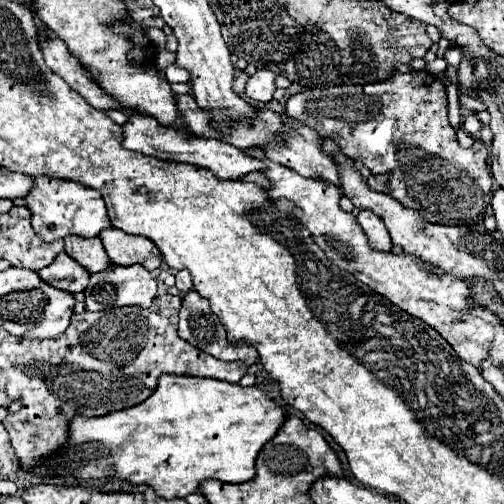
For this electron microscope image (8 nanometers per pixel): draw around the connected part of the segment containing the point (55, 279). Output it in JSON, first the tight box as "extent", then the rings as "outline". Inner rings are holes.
{"extent":[37,252,89,294],"outline":[[[59,252],[57,258],[53,260],[53,264],[41,268],[37,274],[41,276],[43,282],[47,282],[53,288],[59,288],[63,292],[69,292],[69,294],[83,292],[89,284],[89,272],[83,266],[79,266],[65,252]]]}

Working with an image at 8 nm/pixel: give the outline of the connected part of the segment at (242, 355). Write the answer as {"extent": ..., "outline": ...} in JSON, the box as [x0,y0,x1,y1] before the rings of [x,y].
{"extent":[179,290,257,366],"outline":[[[191,290],[189,294],[183,296],[183,306],[181,306],[181,310],[179,310],[179,336],[181,336],[183,340],[187,340],[189,344],[193,344],[195,348],[199,348],[199,350],[203,350],[203,352],[207,352],[207,354],[211,354],[211,356],[215,356],[215,358],[219,358],[219,360],[227,360],[227,362],[241,360],[241,362],[245,362],[247,366],[251,366],[251,364],[257,362],[257,350],[255,350],[253,346],[249,346],[249,348],[243,346],[243,350],[241,350],[241,348],[233,346],[233,344],[227,340],[223,324],[221,324],[219,318],[213,316],[211,310],[209,310],[209,302],[207,302],[205,298],[201,298],[195,290]]]}

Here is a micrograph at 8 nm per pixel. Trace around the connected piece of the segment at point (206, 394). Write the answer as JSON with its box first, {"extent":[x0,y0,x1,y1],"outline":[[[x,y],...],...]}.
{"extent":[37,374,285,498],"outline":[[[163,374],[159,388],[143,404],[97,418],[75,416],[69,424],[69,438],[65,446],[43,460],[37,472],[43,476],[75,476],[83,480],[115,478],[133,486],[147,484],[161,498],[185,498],[187,494],[197,492],[199,484],[207,478],[217,478],[231,484],[253,480],[255,458],[263,444],[277,434],[283,420],[285,410],[277,402],[269,400],[257,386],[243,388],[239,384],[221,380]]]}

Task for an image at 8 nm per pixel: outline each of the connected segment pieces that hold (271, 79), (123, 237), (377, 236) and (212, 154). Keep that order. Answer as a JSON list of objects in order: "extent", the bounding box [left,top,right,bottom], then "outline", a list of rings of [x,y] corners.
[{"extent":[245,70,275,104],"outline":[[[257,70],[249,80],[245,94],[257,104],[267,104],[275,92],[275,74],[271,70]]]},{"extent":[99,228,163,272],"outline":[[[105,228],[103,232],[99,232],[99,238],[101,238],[111,262],[117,266],[141,264],[143,268],[147,268],[151,272],[151,270],[159,268],[163,262],[159,248],[143,236],[131,236],[131,234],[125,234],[123,230]]]},{"extent":[357,210,393,250],"outline":[[[361,210],[361,214],[357,216],[363,232],[367,234],[369,238],[369,244],[373,248],[379,248],[379,250],[391,250],[393,248],[393,242],[391,242],[391,236],[383,224],[383,220],[371,212],[371,210]]]},{"extent":[123,114,265,180],"outline":[[[147,114],[129,116],[129,122],[123,126],[123,136],[125,136],[123,146],[127,150],[137,150],[137,152],[143,152],[145,156],[155,156],[161,160],[189,162],[189,164],[195,164],[195,166],[201,166],[201,168],[213,172],[221,180],[237,180],[249,172],[255,172],[255,170],[263,172],[265,170],[265,164],[261,160],[249,156],[247,152],[243,152],[231,144],[225,144],[225,142],[215,140],[215,138],[199,138],[199,136],[181,132],[181,130],[177,132],[175,128],[163,126]]]}]

